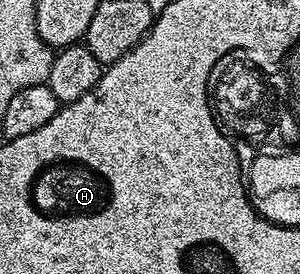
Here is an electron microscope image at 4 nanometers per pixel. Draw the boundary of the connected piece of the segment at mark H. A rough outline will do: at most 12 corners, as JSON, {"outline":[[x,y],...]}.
{"outline":[[47,159],[27,183],[39,219],[99,219],[113,177],[87,159]]}

